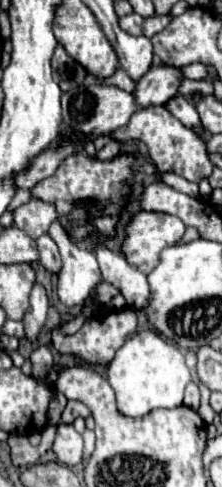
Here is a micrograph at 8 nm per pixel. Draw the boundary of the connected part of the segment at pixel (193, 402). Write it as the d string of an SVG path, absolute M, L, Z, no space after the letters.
M191 382L185 390L185 406L197 410L199 408L199 386L195 382Z

